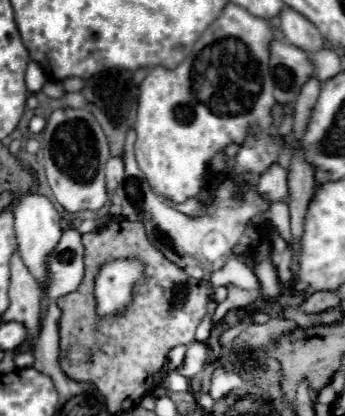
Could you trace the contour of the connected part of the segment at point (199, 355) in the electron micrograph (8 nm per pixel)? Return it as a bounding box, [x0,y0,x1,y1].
[178,341,210,377]

